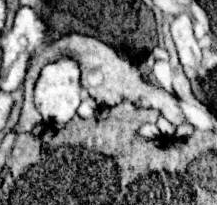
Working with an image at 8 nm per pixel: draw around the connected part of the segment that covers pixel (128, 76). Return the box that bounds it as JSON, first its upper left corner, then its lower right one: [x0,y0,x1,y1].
[16,34,184,134]

